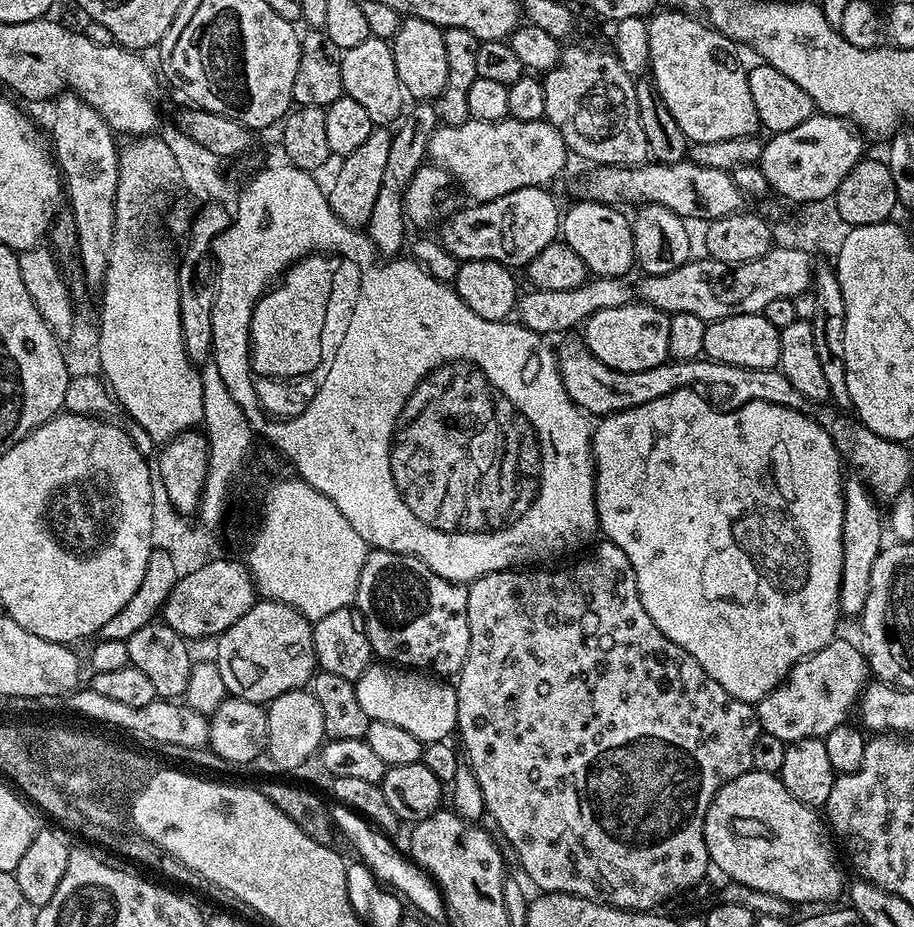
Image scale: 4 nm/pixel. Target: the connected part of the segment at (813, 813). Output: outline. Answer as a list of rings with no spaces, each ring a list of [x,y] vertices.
[[[749,770],[730,783],[722,785],[708,807],[704,819],[704,837],[708,847],[708,859],[714,865],[715,871],[717,868],[718,871],[725,872],[731,883],[774,894],[789,906],[824,906],[827,905],[824,904],[827,900],[836,900],[839,896],[841,899],[845,891],[846,880],[844,884],[844,872],[836,861],[837,845],[829,825],[817,809],[807,808],[805,804],[798,802],[798,798],[794,798],[794,794],[786,790],[779,776]]]

